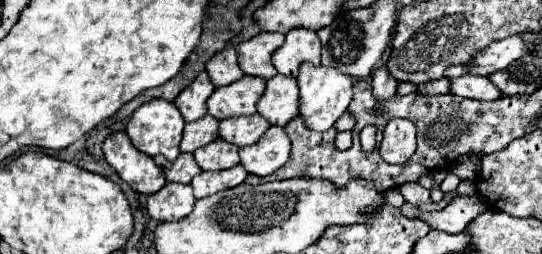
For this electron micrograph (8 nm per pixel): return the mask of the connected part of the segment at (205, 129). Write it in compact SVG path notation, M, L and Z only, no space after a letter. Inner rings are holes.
M204 115L200 121L186 123L184 137L180 141L180 151L194 153L198 147L208 145L218 137L218 119L212 115Z

